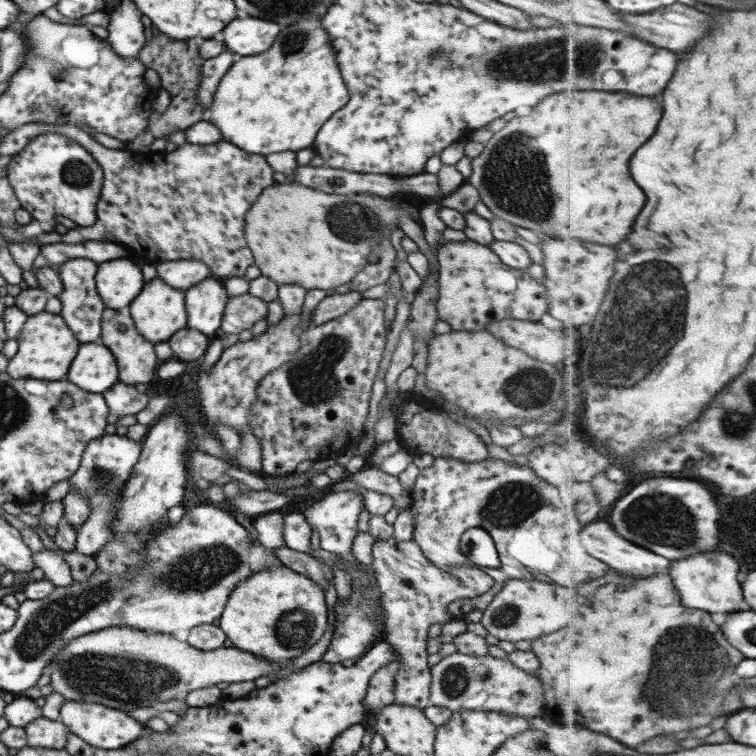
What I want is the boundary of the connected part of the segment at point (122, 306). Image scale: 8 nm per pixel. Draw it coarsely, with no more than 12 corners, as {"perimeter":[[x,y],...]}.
{"perimeter":[[127,258],[96,263],[96,293],[125,310],[144,285]]}

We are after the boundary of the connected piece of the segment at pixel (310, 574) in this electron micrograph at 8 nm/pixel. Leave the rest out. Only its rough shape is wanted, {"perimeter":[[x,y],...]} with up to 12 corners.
{"perimeter":[[283,545],[271,550],[281,565],[323,590],[333,578],[327,563]]}

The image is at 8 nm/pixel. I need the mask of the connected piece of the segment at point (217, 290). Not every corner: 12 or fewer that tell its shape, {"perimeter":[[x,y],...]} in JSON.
{"perimeter":[[211,276],[184,290],[186,326],[219,335],[227,299]]}

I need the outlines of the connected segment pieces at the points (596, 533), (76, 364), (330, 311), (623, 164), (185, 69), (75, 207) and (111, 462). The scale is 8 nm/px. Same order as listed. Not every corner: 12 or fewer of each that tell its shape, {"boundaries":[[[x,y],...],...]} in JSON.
{"boundaries":[[[606,515],[585,525],[586,552],[631,576],[667,572],[667,557],[621,536]],[[80,344],[65,376],[102,394],[118,382],[106,346]],[[335,292],[313,309],[311,326],[323,324],[351,310],[360,292]],[[559,92],[465,182],[538,236],[615,246],[647,202],[629,160],[663,106]],[[157,32],[136,56],[169,94],[145,131],[184,131],[206,115],[196,102],[197,42]],[[34,136],[6,164],[33,224],[95,222],[102,170],[80,144]],[[91,440],[67,480],[89,516],[72,552],[93,556],[113,534],[114,504],[140,443]]]}

